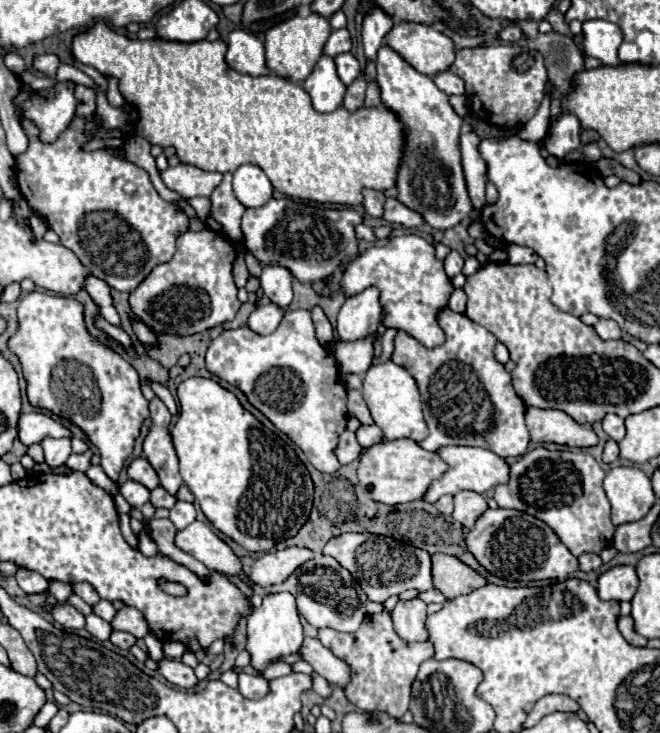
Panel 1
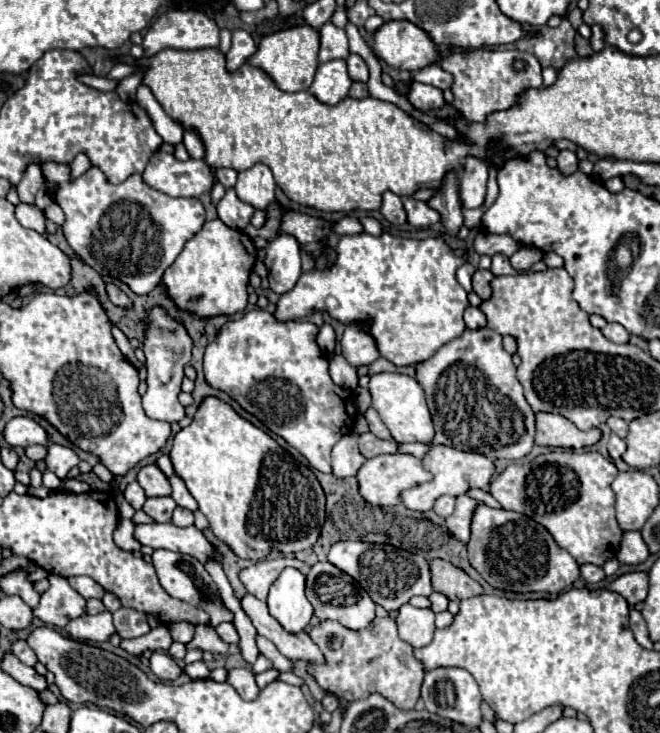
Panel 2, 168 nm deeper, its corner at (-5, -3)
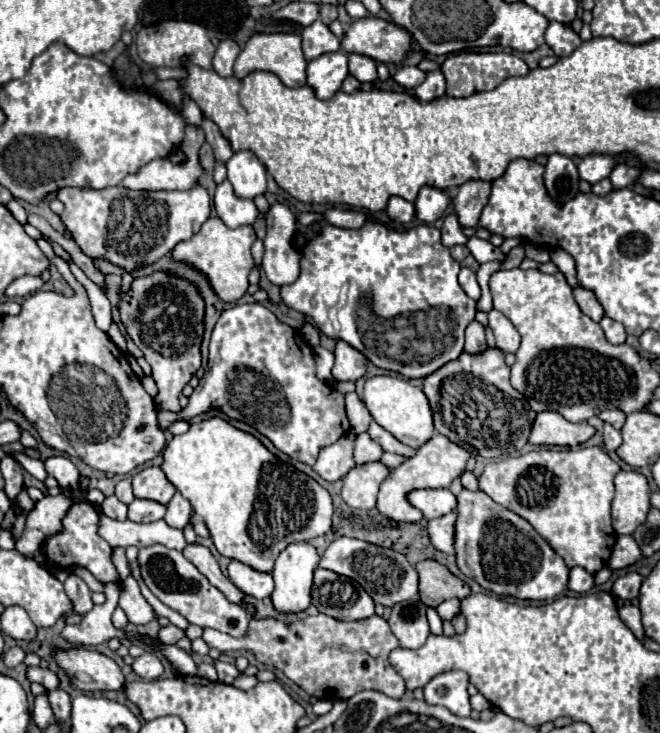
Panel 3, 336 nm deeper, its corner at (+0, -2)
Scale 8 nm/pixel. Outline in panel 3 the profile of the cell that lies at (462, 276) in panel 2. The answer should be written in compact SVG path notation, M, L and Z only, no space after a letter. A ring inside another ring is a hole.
M462 268L460 274L458 274L458 280L460 280L462 290L464 290L470 298L480 298L480 286L478 286L478 282L476 282L476 274L474 274L470 268Z

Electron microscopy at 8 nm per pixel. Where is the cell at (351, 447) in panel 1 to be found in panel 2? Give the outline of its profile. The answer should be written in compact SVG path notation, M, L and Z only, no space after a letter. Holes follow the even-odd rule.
M357 433L343 435L331 451L331 473L339 479L355 475L365 463L365 457L359 453L357 447L357 437Z

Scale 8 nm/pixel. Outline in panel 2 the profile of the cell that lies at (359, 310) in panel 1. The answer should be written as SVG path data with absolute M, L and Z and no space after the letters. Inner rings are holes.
M347 325L343 339L341 339L341 351L343 357L349 361L351 367L363 367L363 365L371 365L379 353L377 347L373 345L373 337L369 337L369 333L365 333L365 329L361 329L361 325Z

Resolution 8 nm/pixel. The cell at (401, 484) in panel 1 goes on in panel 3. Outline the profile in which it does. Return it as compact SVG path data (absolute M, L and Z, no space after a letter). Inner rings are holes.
M380 460L352 468L344 476L344 488L342 488L344 502L350 508L372 510L376 506L376 492L380 484L390 476L390 472L392 470Z

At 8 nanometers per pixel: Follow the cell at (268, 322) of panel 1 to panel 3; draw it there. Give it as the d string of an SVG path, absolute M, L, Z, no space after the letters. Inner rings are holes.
M366 220L366 224L358 230L346 230L346 228L338 228L338 226L332 226L332 224L326 224L320 232L320 236L316 236L310 244L306 244L302 248L302 262L300 262L300 276L294 284L288 284L288 286L282 286L280 288L280 296L282 296L282 302L308 316L308 318L314 318L314 322L318 324L318 328L330 336L330 338L336 338L336 340L344 340L348 342L350 346L354 346L356 350L360 350L374 366L378 368L386 368L386 370L392 370L392 372L398 372L406 378L426 378L428 374L432 374L434 370L438 370L440 366L444 366L446 362L454 360L460 356L460 352L464 350L464 328L474 320L474 312L476 312L476 300L472 300L470 296L466 296L466 292L460 288L458 284L458 272L460 272L460 264L450 256L450 250L440 242L440 230L432 224L418 224L414 228L410 228L410 232L396 232L396 230L390 230L386 228L384 224L376 222L376 220Z

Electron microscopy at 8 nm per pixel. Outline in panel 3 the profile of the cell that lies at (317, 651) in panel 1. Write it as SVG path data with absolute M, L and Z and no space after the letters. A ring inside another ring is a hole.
M188 544L188 546L184 548L184 556L210 580L210 584L214 584L216 588L220 588L220 592L224 592L224 596L226 596L228 600L232 600L234 604L240 604L240 608L244 608L244 612L248 612L250 618L256 614L256 608L254 608L250 602L246 602L246 594L240 592L240 588L236 588L236 586L222 574L222 570L218 568L216 558L210 554L208 548L204 548L204 546L200 546L200 544L196 544L196 546L194 546L194 544Z

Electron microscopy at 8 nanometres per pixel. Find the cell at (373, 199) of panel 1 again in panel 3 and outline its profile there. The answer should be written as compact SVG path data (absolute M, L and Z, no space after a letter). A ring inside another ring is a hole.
M392 196L388 200L388 208L386 208L386 214L388 218L396 220L396 222L410 222L414 218L414 204L404 200L404 198L398 198L398 196Z

